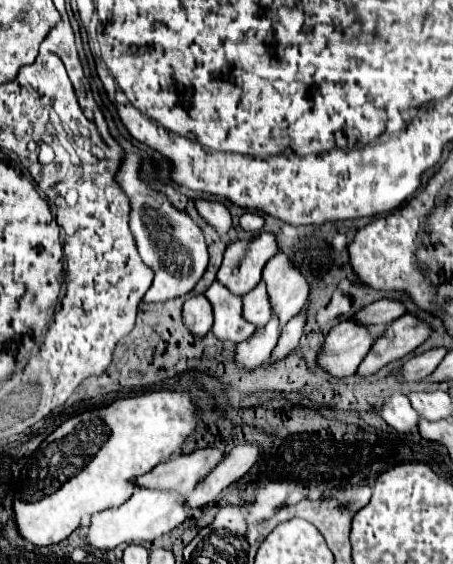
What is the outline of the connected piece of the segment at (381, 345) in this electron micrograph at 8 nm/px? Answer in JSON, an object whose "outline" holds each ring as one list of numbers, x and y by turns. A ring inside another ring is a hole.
{"outline":[[413,314,401,316,399,320,387,326,381,338,375,340,373,348,361,362,361,368,357,370,357,374,369,376,377,372,379,368,383,368,385,364,401,360,403,356,413,352,417,346,421,346,431,336,431,330,433,330,431,324,427,324,425,320]]}

